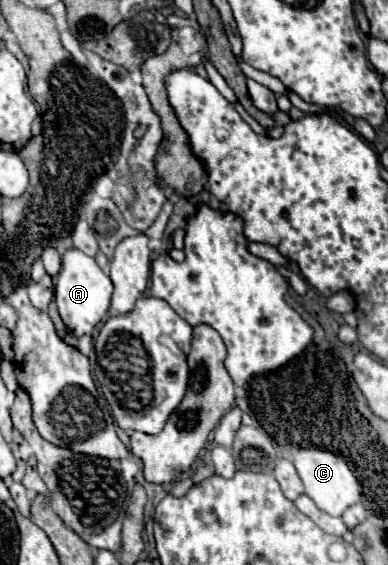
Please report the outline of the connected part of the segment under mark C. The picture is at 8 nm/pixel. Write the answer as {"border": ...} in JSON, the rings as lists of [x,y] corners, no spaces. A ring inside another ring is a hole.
{"border":[[[299,449],[297,457],[293,459],[293,465],[305,485],[305,493],[313,499],[313,503],[321,511],[329,515],[343,515],[347,507],[361,501],[361,485],[353,475],[353,471],[343,461],[343,457],[321,449]]]}

